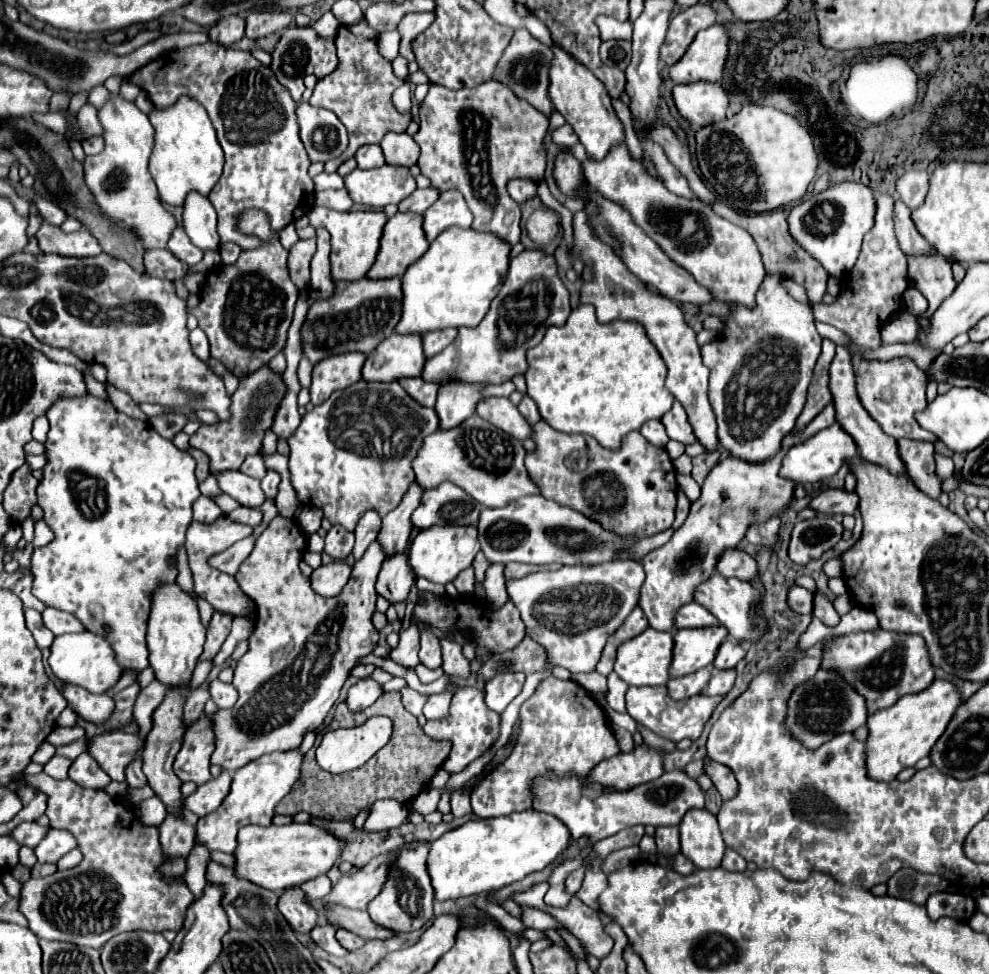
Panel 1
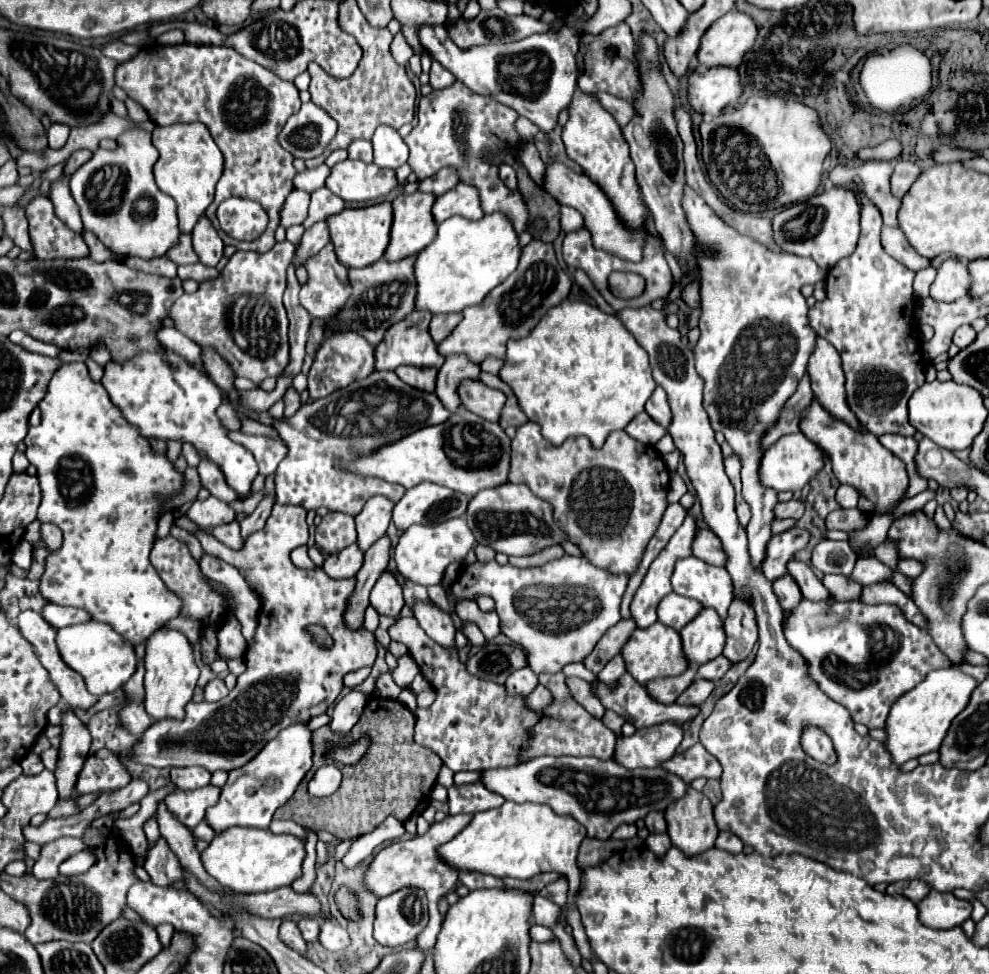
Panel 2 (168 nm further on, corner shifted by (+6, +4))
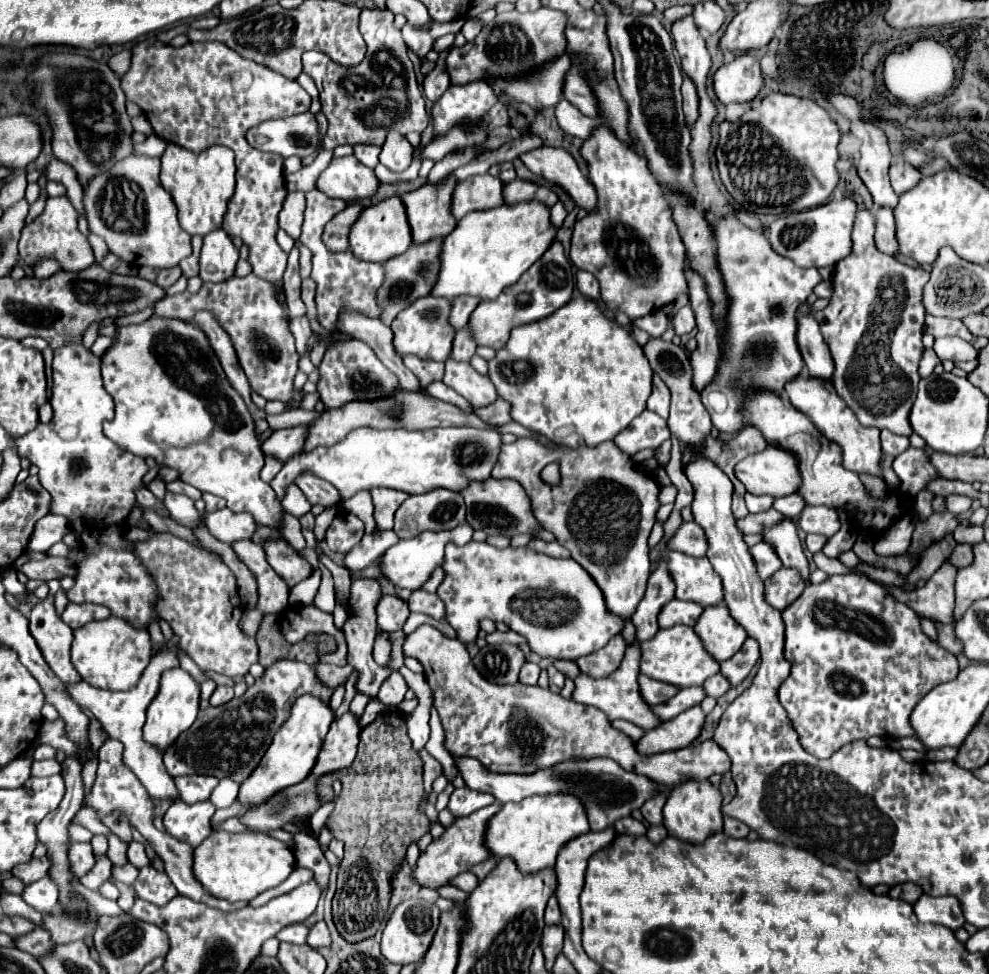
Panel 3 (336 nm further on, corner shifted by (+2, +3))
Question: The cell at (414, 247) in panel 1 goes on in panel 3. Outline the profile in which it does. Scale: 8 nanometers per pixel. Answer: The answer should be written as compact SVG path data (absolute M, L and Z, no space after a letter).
M448 175L438 183L426 183L426 185L414 189L414 191L402 195L402 201L406 205L406 213L408 213L408 221L410 221L410 227L412 227L414 243L426 243L426 241L432 241L436 237L446 237L446 233L454 231L456 219L450 213L450 197L454 193L456 183L458 183L456 177Z

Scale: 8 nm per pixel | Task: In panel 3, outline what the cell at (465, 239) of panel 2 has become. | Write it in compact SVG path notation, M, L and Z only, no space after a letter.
M520 201L514 205L500 205L488 211L474 211L468 213L458 221L458 227L446 235L442 245L442 269L438 275L438 281L432 289L432 295L436 297L448 297L454 299L458 295L474 295L480 299L496 299L502 289L514 285L524 271L528 271L534 261L538 261L546 249L554 243L558 233L558 227L550 221L550 209L542 201Z

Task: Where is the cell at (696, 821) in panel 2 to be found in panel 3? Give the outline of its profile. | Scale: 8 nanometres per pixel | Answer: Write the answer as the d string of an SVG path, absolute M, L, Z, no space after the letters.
M684 781L682 785L670 789L662 815L668 835L688 843L702 843L710 833L722 831L722 795L710 781Z

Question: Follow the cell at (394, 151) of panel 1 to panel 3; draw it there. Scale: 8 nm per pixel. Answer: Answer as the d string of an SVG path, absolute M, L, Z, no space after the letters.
M390 133L386 137L386 143L380 153L380 163L388 167L394 173L402 173L410 167L414 157L414 147L408 143L408 139L400 133Z

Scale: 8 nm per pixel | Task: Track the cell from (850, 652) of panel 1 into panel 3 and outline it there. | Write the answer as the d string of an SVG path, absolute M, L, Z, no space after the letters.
M832 575L828 577L826 581L818 583L818 585L806 585L804 593L792 603L788 605L784 611L782 611L782 621L784 621L784 657L786 661L790 661L792 669L790 669L790 675L786 677L786 681L782 683L780 687L780 703L782 707L786 709L788 713L788 719L792 721L792 727L796 729L798 737L800 737L800 743L802 747L812 753L814 757L830 757L832 753L836 753L842 745L846 743L852 743L852 741L866 741L868 737L882 737L882 739L900 739L900 737L914 737L914 729L910 725L910 713L914 709L914 705L930 691L934 689L936 685L940 683L946 683L946 681L952 681L956 675L958 675L958 661L956 657L942 649L940 645L932 643L920 629L920 619L916 617L916 613L906 607L904 603L896 601L892 595L886 593L886 589L874 581L870 581L868 577L864 575Z

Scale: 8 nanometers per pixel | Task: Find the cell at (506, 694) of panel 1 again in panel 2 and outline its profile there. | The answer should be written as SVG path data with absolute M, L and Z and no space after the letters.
M522 668L522 670L516 670L508 676L506 680L506 690L508 692L518 692L518 694L528 694L534 686L536 686L536 676L530 668Z

